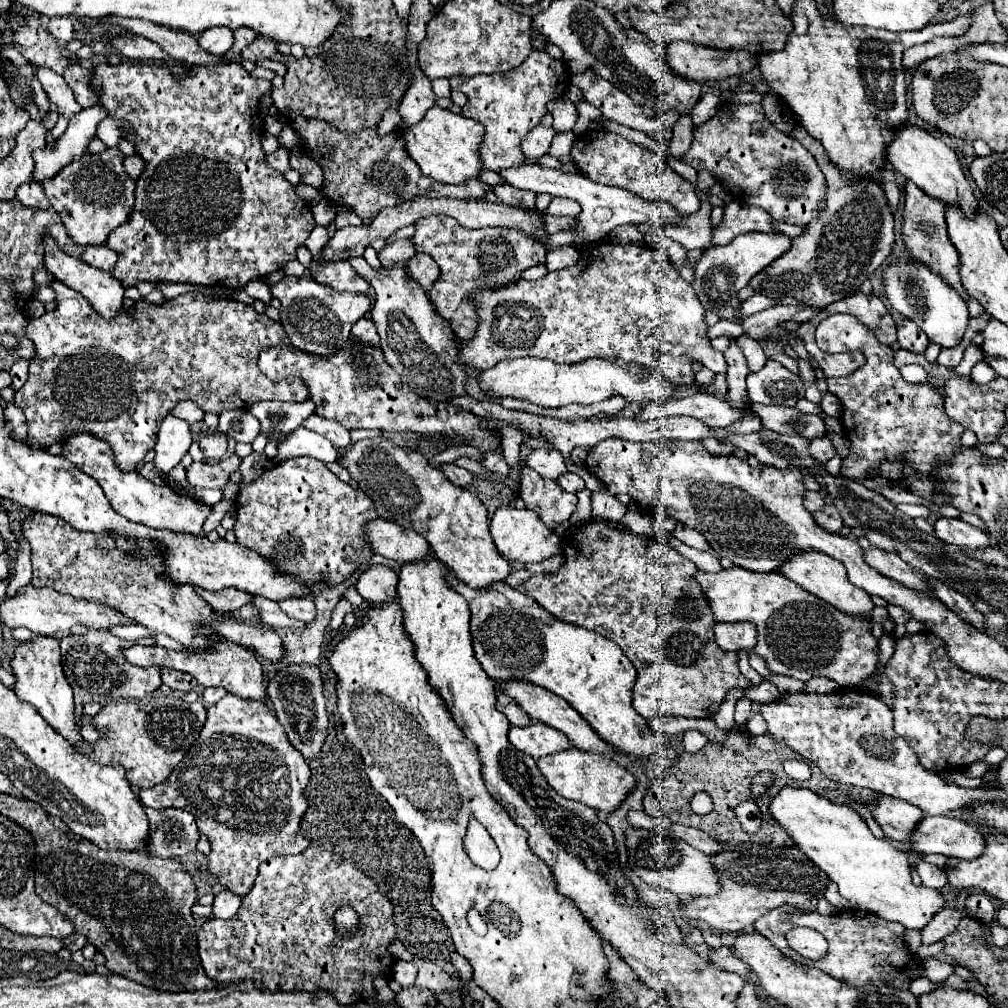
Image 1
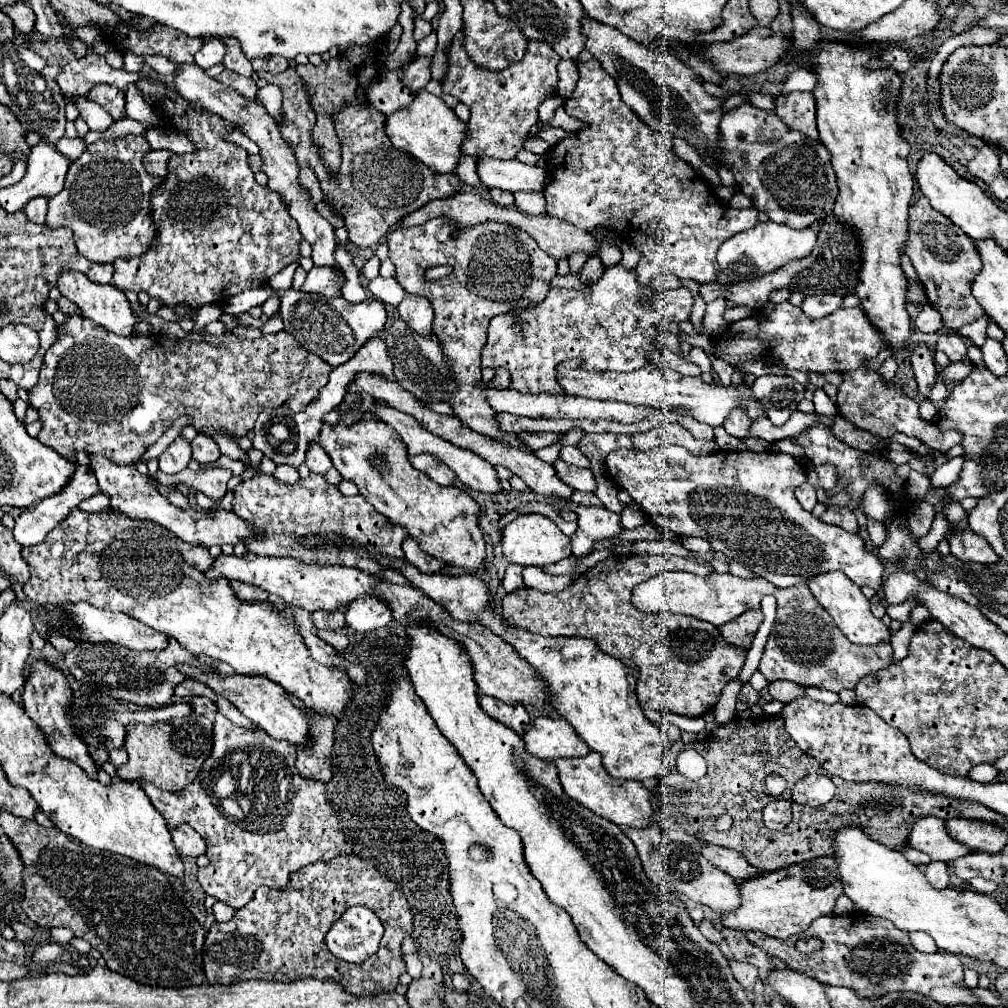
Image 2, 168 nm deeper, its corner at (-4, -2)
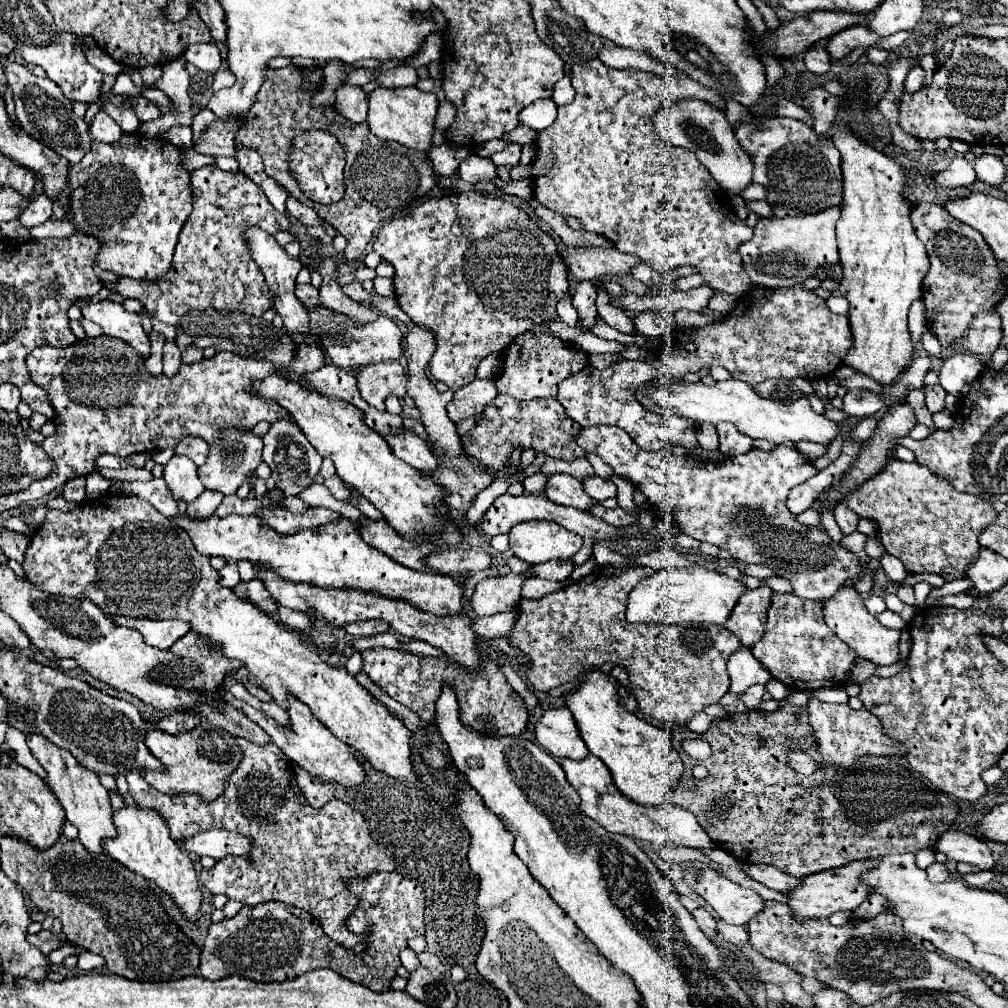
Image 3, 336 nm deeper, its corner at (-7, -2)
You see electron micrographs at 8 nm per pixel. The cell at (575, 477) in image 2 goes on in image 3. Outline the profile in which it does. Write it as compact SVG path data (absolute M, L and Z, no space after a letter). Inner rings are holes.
M591 475L583 479L583 489L587 491L587 495L591 495L591 499L595 501L605 501L609 497L615 497L617 487L611 479L601 479L599 475Z

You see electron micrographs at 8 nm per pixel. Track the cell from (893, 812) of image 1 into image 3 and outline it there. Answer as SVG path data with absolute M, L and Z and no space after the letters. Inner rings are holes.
M953 827L943 831L937 837L935 849L945 853L953 861L965 861L965 863L977 865L983 871L995 867L991 849L987 847L987 843L983 839L977 839L969 833L963 833L963 831L953 829Z

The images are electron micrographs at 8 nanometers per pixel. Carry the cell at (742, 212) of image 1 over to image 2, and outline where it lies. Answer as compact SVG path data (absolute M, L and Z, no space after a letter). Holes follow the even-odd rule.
M596 59L578 63L578 73L580 73L580 79L578 79L576 89L572 91L572 95L564 101L564 109L566 109L566 113L568 113L570 117L576 117L576 119L580 119L582 123L586 123L586 127L582 127L580 131L568 133L568 137L564 137L562 141L558 141L558 143L556 143L552 149L548 149L548 153L546 153L546 157L550 159L550 161L546 163L548 175L550 175L550 183L548 183L548 187L544 189L548 215L558 217L558 219L564 219L564 221L568 221L568 223L572 223L572 225L576 225L576 227L580 227L580 229L584 229L584 231L592 231L592 229L596 229L596 227L610 229L610 231L614 231L616 235L620 235L622 241L632 243L632 245L636 247L636 251L642 253L642 257L640 257L640 261L638 261L638 265L636 265L636 273L638 273L636 277L638 277L638 283L640 283L640 289L642 289L642 295L640 295L638 301L640 301L642 305L644 305L644 299L650 299L650 297L652 297L650 281L652 281L656 275L660 275L660 273L672 273L672 275L676 275L678 279L692 279L692 281L696 281L696 283L712 283L712 281L716 281L716 277L718 277L716 251L720 249L720 245L722 245L726 239L734 237L734 235L740 233L740 231L746 231L746 229L754 227L754 225L758 223L758 211L756 211L754 207L752 207L752 209L734 209L734 211L732 211L730 207L722 205L722 201L718 199L718 195L714 193L714 189L710 187L710 183L708 183L698 171L694 171L686 161L682 161L682 159L674 153L672 137L668 137L668 135L664 135L664 133L658 133L658 131L650 129L644 121L640 121L640 119L634 115L634 111L632 111L630 107L626 107L626 103L622 101L620 91L618 91L618 87L616 87L616 81L602 69L602 65L600 65Z

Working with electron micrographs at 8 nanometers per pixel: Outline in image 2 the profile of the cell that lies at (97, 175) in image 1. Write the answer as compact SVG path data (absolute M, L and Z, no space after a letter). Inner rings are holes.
M126 135L118 137L118 145L110 141L96 141L88 145L88 149L70 165L68 175L66 175L66 185L64 189L50 199L48 215L46 215L46 225L48 227L70 227L78 245L78 251L92 263L114 263L116 259L132 259L144 255L158 233L150 213L150 195L154 189L162 185L160 177L150 175L142 159L144 155L152 151L144 135Z

